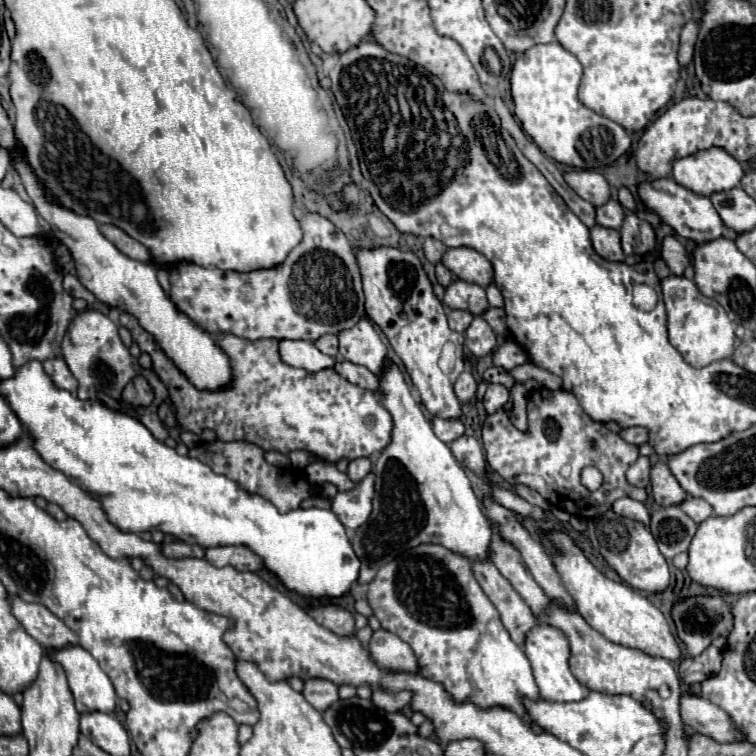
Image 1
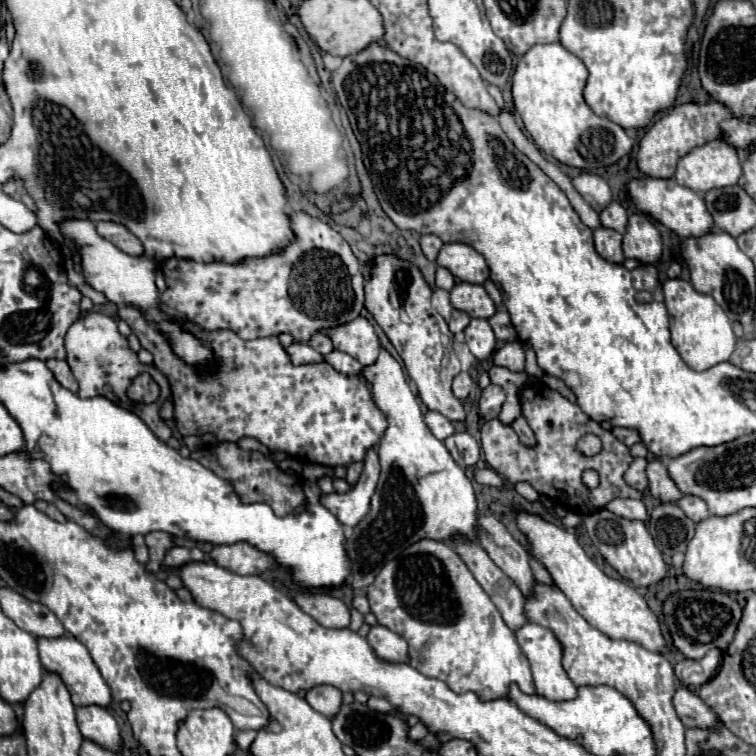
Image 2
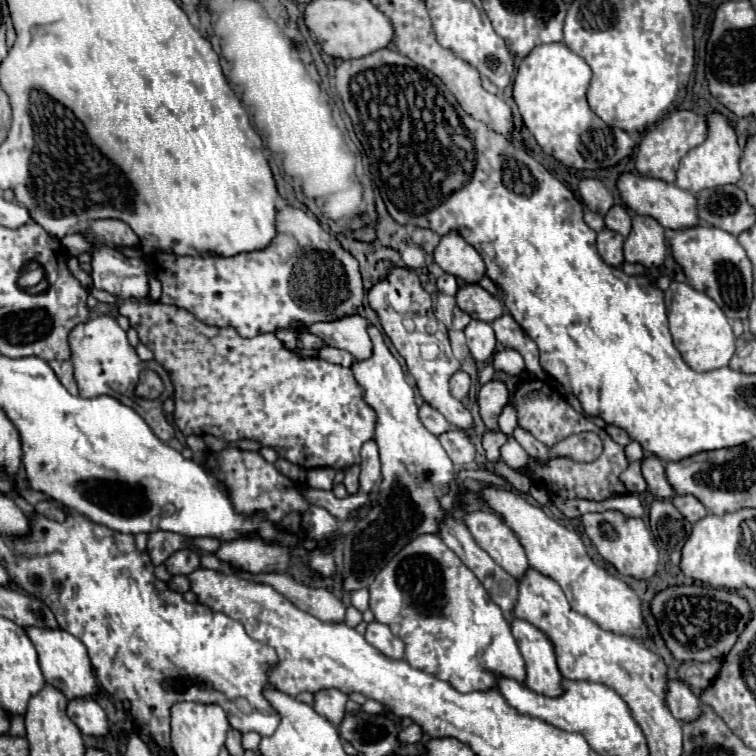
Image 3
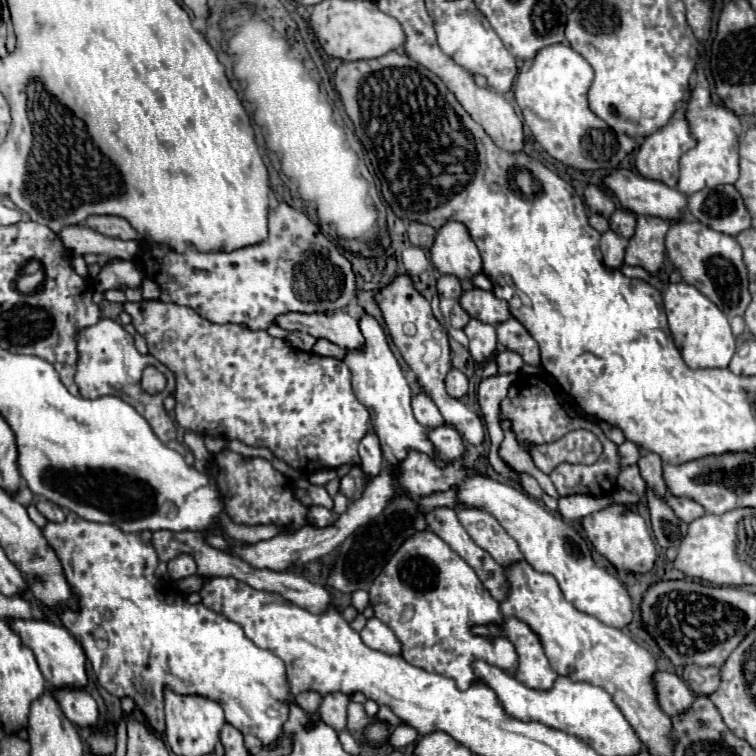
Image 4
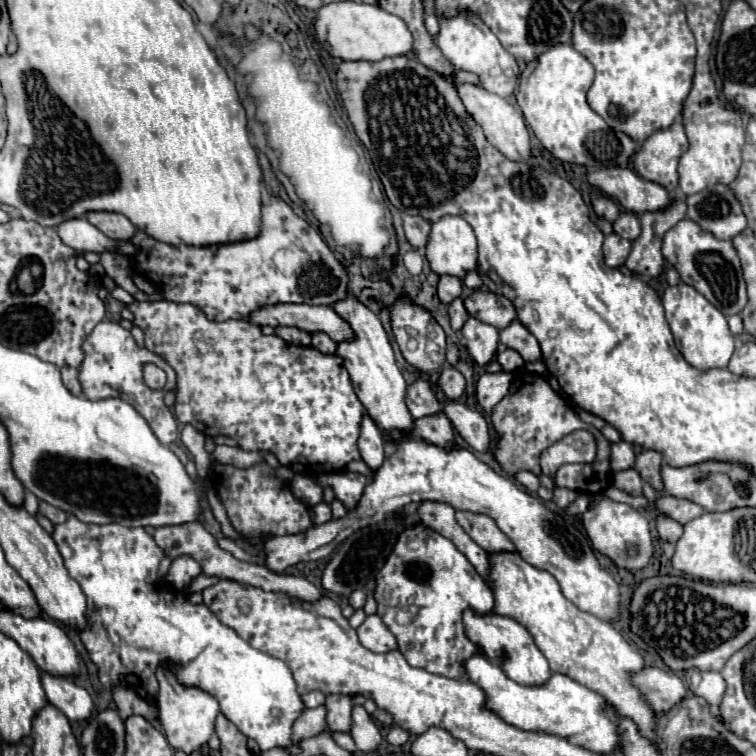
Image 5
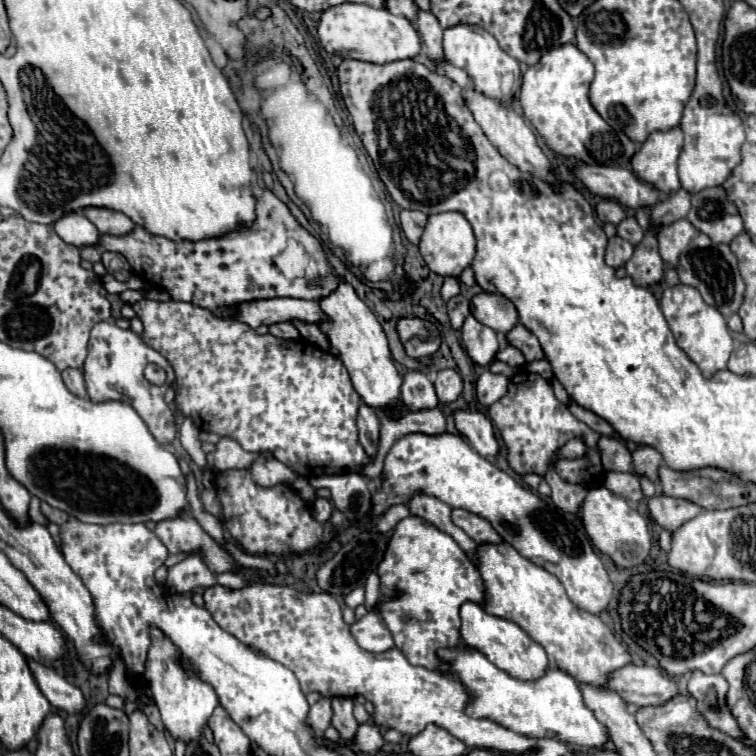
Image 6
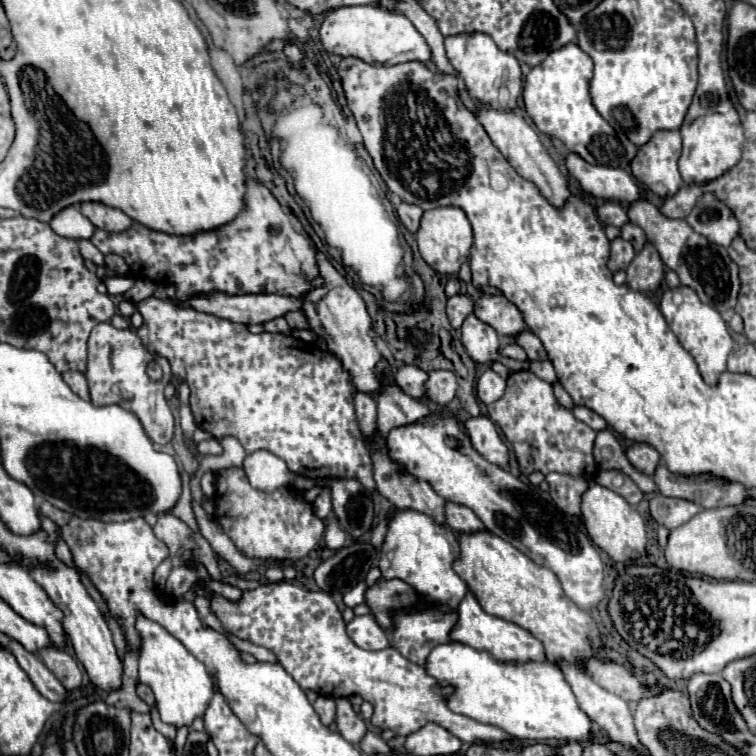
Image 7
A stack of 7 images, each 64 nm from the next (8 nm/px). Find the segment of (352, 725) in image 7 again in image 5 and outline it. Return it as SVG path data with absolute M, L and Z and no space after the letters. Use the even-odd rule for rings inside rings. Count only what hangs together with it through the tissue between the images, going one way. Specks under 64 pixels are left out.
M332 694L326 698L328 728L338 732L350 732L352 726L352 698L344 694Z

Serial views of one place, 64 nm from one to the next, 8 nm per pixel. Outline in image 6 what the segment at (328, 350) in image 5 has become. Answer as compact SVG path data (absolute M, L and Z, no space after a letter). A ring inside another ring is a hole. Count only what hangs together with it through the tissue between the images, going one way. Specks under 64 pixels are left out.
M290 320L290 322L296 326L296 330L300 332L300 336L308 338L308 340L310 340L312 344L316 344L318 348L328 350L328 338L318 330L316 324L308 324L308 322L302 322L302 320Z

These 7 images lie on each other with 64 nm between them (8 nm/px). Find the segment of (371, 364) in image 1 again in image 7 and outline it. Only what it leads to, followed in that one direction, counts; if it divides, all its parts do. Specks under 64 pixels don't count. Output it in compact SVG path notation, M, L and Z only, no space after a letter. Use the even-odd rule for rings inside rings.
M212 292L212 296L192 296L192 300L178 304L240 324L264 324L268 320L284 316L288 310L302 310L302 302L298 298L278 294L224 296L224 292Z

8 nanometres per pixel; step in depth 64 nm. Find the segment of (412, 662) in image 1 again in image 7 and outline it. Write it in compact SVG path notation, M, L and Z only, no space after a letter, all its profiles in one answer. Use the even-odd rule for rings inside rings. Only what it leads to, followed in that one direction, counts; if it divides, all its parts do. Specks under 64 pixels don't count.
M372 614L354 616L354 620L346 624L346 632L364 650L382 650L382 648L390 646L386 630L382 630L378 626L378 622L372 618Z

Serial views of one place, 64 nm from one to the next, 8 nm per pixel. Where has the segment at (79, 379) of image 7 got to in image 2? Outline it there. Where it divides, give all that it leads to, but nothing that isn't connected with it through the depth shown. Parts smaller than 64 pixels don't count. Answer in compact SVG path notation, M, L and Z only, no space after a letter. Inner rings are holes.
M48 360L48 362L46 362L46 366L54 372L56 380L58 380L64 388L72 390L74 394L78 392L78 382L74 380L72 370L70 370L70 366L68 366L68 362L66 362L66 360Z

